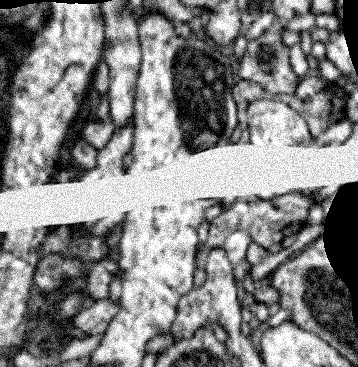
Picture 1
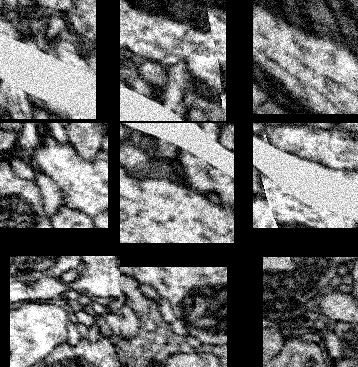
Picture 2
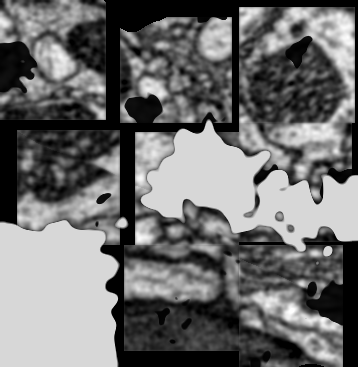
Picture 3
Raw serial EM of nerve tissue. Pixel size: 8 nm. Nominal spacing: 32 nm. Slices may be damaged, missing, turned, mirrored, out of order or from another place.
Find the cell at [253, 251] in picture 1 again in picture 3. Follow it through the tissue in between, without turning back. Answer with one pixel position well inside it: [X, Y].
[159, 64]

